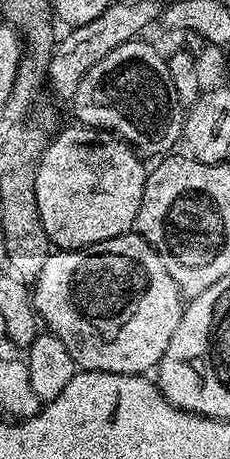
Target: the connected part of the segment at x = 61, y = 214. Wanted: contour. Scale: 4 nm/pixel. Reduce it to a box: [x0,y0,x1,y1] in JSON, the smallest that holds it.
[36,128,148,251]

